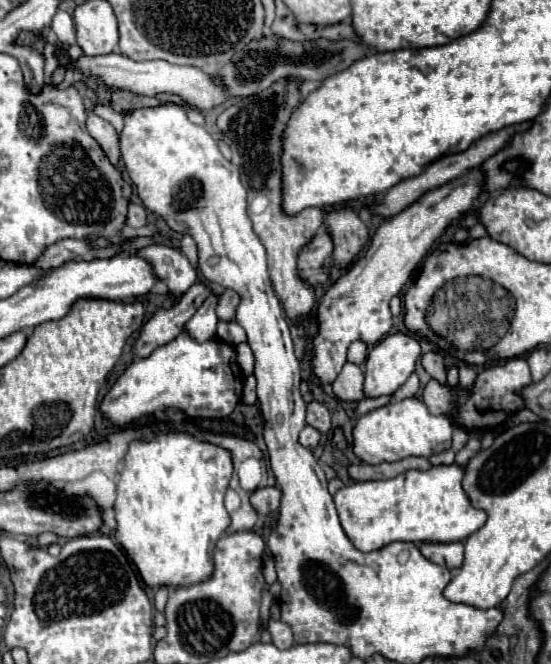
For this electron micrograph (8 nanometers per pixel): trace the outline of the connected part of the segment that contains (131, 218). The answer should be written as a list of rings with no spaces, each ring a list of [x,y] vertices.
[[[130,203],[130,207],[128,207],[128,217],[126,217],[126,225],[128,225],[130,229],[140,229],[140,227],[146,225],[146,221],[144,221],[144,209],[142,209],[140,205]]]

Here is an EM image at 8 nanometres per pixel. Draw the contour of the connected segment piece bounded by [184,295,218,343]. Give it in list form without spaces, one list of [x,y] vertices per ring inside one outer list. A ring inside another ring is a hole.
[[[216,295],[208,297],[184,327],[188,331],[188,335],[192,335],[192,339],[196,339],[198,343],[204,343],[204,341],[216,337],[218,317],[216,317],[214,309],[216,309]]]

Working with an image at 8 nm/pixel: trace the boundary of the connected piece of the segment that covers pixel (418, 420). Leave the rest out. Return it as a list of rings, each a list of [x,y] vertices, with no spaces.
[[[416,397],[392,401],[358,419],[358,425],[354,427],[354,453],[364,463],[400,461],[410,455],[430,457],[430,455],[440,453],[450,447],[454,427],[456,425],[450,419],[450,415],[446,415],[446,413],[432,415],[428,411],[428,407],[424,405],[424,401],[420,401]]]

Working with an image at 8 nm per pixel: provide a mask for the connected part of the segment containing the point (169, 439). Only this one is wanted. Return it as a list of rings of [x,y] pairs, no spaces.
[[[166,433],[152,441],[132,441],[124,457],[124,471],[118,477],[116,497],[116,541],[126,549],[128,557],[140,571],[148,587],[190,587],[212,575],[212,545],[224,535],[230,517],[224,509],[224,493],[232,477],[230,453],[222,447],[202,443],[186,433]]]

